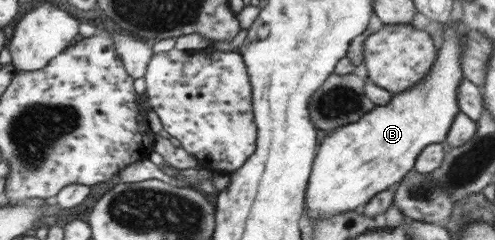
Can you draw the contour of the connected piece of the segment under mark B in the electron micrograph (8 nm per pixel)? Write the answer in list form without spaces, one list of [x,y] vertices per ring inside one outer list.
[[[451,22],[444,25],[441,37],[444,41],[437,50],[436,62],[426,76],[402,93],[391,93],[386,104],[373,105],[356,121],[335,128],[322,139],[304,196],[311,223],[316,217],[360,210],[374,195],[400,183],[425,147],[445,140],[460,110],[457,91],[463,78],[460,58],[464,35]]]

